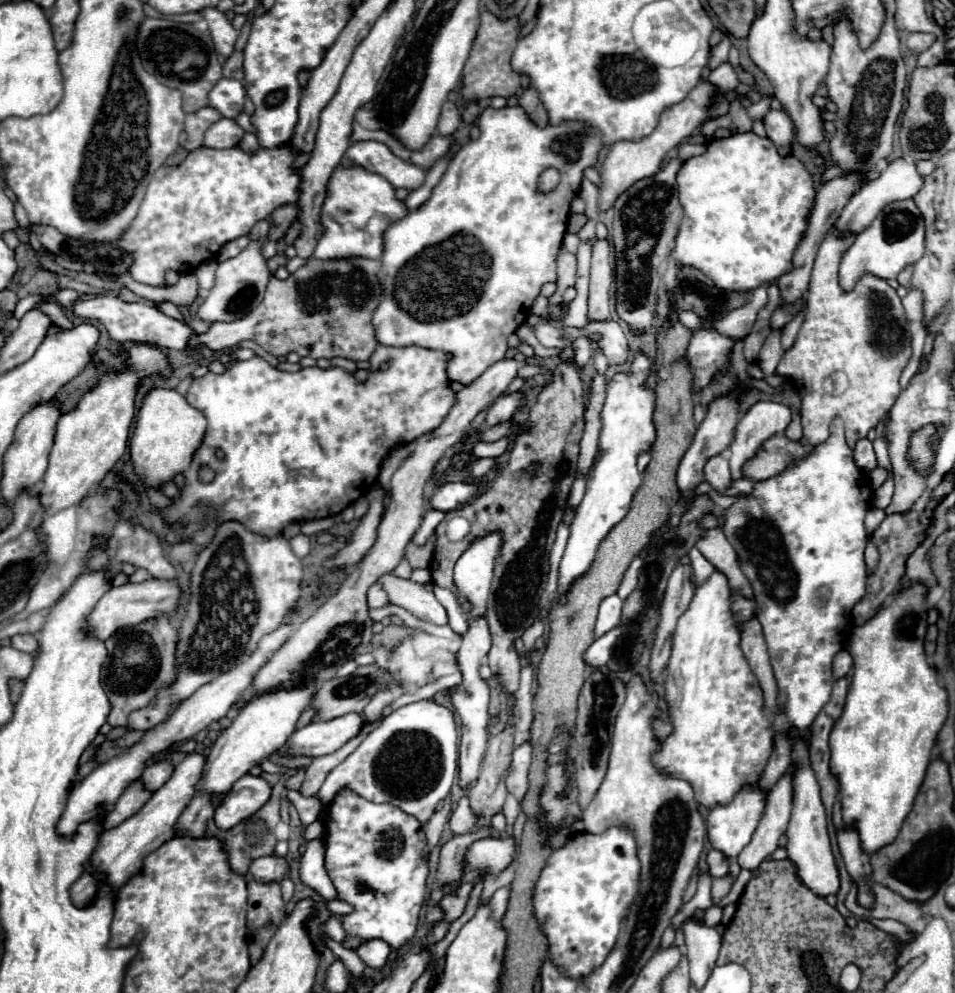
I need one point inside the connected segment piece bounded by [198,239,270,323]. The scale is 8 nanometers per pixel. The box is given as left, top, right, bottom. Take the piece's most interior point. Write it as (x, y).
(241, 281)

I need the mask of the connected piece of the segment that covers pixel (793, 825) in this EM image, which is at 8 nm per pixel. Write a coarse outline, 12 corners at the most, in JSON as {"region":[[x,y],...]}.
{"region":[[796,739],[786,853],[818,897],[840,891],[820,787]]}

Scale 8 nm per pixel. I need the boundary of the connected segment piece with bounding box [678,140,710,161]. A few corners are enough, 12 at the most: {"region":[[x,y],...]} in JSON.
{"region":[[710,140],[702,144],[682,144],[678,157],[686,161],[704,153]]}

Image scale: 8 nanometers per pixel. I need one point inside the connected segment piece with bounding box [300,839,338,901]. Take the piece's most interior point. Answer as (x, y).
(312, 871)

